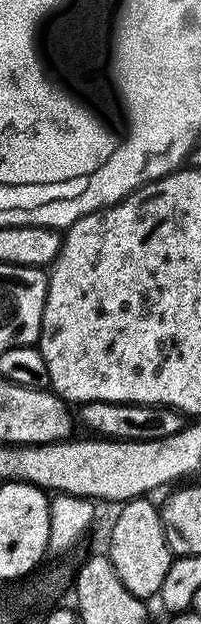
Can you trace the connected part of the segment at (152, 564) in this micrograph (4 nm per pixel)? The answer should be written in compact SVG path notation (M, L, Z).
M132 500L119 510L121 512L112 526L106 553L118 580L122 580L124 587L133 596L146 600L158 592L158 584L162 584L174 555L166 544L160 511L155 505L152 507L148 500Z

